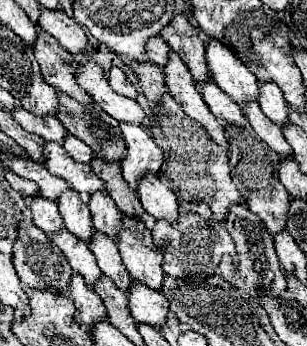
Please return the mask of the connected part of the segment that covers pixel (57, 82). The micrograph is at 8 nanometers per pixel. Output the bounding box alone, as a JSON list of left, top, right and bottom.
[30,31,92,105]

